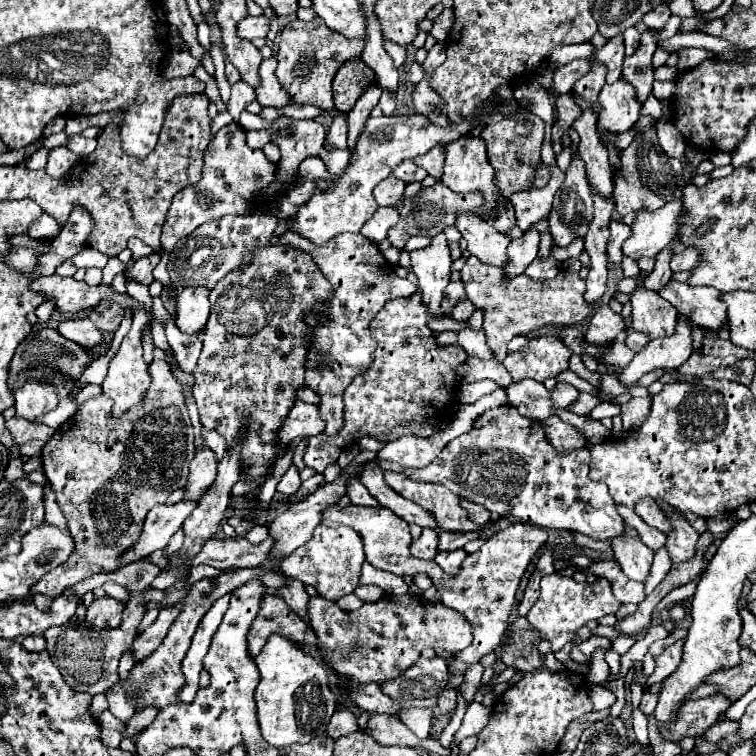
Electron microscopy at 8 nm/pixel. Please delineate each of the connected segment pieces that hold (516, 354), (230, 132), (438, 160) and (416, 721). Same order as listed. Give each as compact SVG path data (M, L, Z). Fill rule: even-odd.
M532 337L526 347L520 351L510 351L504 359L504 367L512 375L514 381L522 381L526 377L544 381L548 377L558 377L568 369L570 349L562 345L556 337Z
M230 123L216 133L216 139L204 151L202 179L196 185L188 185L180 193L176 193L168 209L168 217L164 221L164 229L160 237L164 255L155 267L153 275L155 280L163 285L160 297L170 315L176 315L176 297L174 297L174 285L170 281L166 265L168 254L174 249L176 241L188 237L194 229L198 229L206 221L220 219L224 215L246 215L254 211L258 195L262 195L274 181L276 181L276 163L270 163L262 153L262 149L252 149L246 145L246 131L238 123Z
M436 145L432 151L426 155L414 157L414 163L420 165L422 169L428 171L428 175L440 179L442 177L442 167L444 167L444 145Z
M404 709L404 725L418 737L418 739L426 739L432 727L432 715L434 709Z

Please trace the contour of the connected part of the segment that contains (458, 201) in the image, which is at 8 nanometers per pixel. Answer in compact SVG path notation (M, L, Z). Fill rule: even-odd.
M442 183L434 185L434 187L422 187L416 197L404 197L404 203L398 207L400 211L400 221L396 223L396 227L392 227L388 231L388 241L396 247L396 249L404 249L406 241L412 236L434 237L438 233L442 233L442 229L446 225L454 225L456 223L456 213L458 211L472 211L476 215L480 215L480 193L454 193L450 189L444 189Z

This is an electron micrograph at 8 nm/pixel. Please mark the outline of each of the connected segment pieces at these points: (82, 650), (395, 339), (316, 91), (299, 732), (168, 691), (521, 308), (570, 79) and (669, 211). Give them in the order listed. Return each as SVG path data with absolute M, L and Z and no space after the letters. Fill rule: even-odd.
M132 593L130 603L122 613L122 621L114 629L96 629L86 621L68 621L62 627L52 627L44 633L46 651L52 657L52 663L60 669L64 681L78 693L98 695L106 693L118 681L118 661L124 651L130 649L136 639L136 627L144 615L144 605L140 605L142 593Z
M414 293L408 299L388 301L388 305L376 313L370 331L376 337L378 347L370 367L360 373L344 393L344 429L336 433L336 437L320 433L308 439L304 455L308 467L316 469L316 473L324 473L328 463L336 463L346 445L358 443L366 435L384 443L408 435L408 429L404 427L406 423L436 419L440 415L436 405L448 405L455 400L459 384L456 367L468 355L456 345L438 347L432 331L426 327L430 319L428 309L424 309L424 303L420 301L420 293Z
M314 17L312 21L292 21L286 25L280 33L280 45L278 45L278 67L276 67L276 79L284 87L284 91L290 95L290 103L310 103L320 109L334 109L332 99L332 79L338 71L338 67L344 61L358 59L364 51L364 41L356 39L344 39L334 29L328 29L320 17Z
M272 635L254 661L260 671L260 683L256 685L254 699L264 741L272 747L286 747L294 743L308 743L312 737L322 735L336 711L326 667L280 635Z
M238 569L236 573L228 575L228 573L220 573L218 577L206 577L206 579L200 579L196 581L190 591L188 591L188 597L182 601L182 609L180 609L180 615L176 617L176 621L172 623L168 635L164 637L162 645L150 655L146 657L144 661L136 663L134 669L130 671L130 677L124 681L124 683L116 683L108 693L108 703L110 703L110 713L114 717L118 717L120 721L128 721L128 717L132 717L132 713L138 709L138 707L144 707L144 705L156 705L158 709L162 709L164 705L174 705L178 703L176 701L176 693L178 689L184 685L184 675L182 675L182 669L180 669L180 661L184 659L186 651L188 651L188 645L190 645L190 639L200 623L200 619L204 617L206 611L212 607L212 603L216 599L220 599L224 593L234 593L238 587L246 585L250 579L255 576L259 576L263 583L272 589L279 589L286 584L287 577L276 575L273 572L263 572L260 569Z
M468 257L462 271L462 281L466 289L466 297L484 311L484 333L486 345L492 353L494 361L502 361L508 353L506 345L514 335L530 333L542 327L570 327L582 323L588 315L594 313L594 305L584 301L586 281L578 273L562 271L558 277L550 281L534 281L528 275L520 275L512 281L504 281L500 277L500 267L484 265L476 257Z
M594 55L584 59L573 60L565 66L558 67L553 71L554 89L549 92L549 99L554 107L554 97L569 93L574 83L584 76L591 68Z
M680 199L648 213L642 209L636 213L630 237L622 245L624 257L640 259L640 257L654 257L664 249L674 237L678 229L678 217L680 217Z

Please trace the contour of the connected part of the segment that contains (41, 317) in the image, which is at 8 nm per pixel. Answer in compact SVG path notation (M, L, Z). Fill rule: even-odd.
M45 301L44 303L42 303L35 311L35 314L38 317L38 323L36 323L36 325L47 322L49 320L48 317L51 316L54 309L55 307L52 301Z

